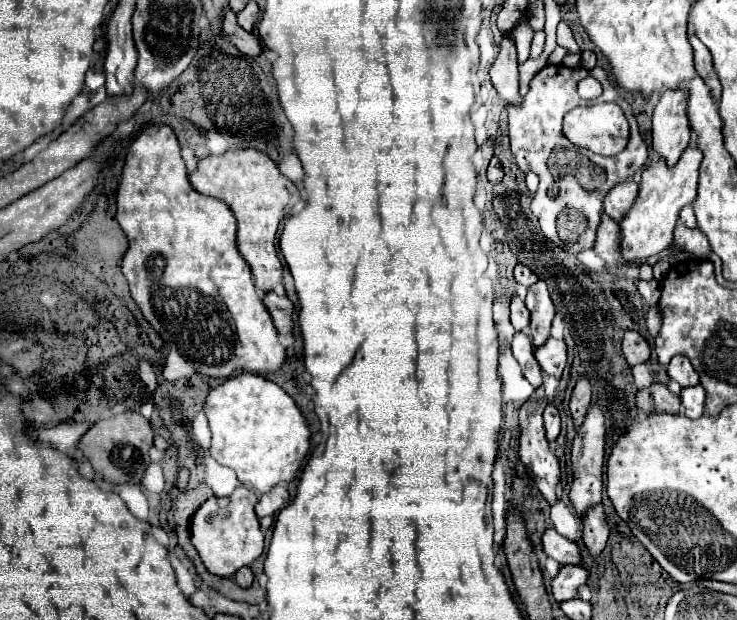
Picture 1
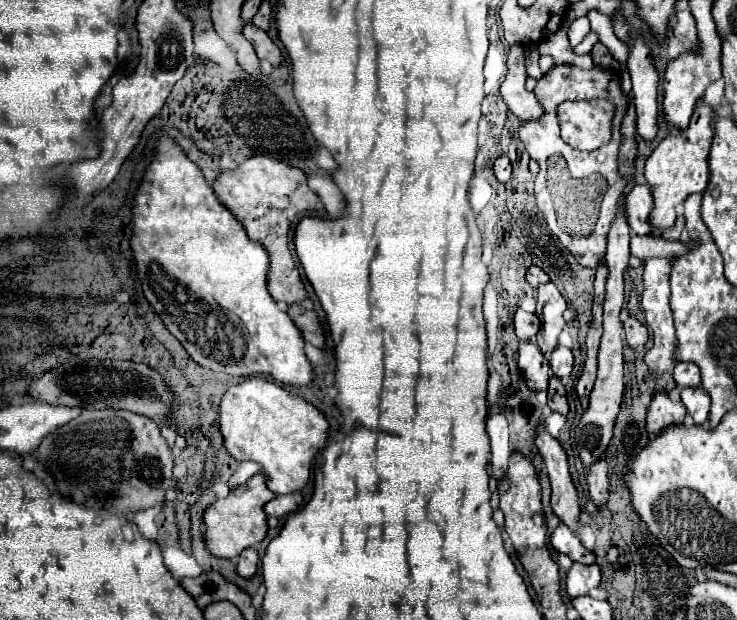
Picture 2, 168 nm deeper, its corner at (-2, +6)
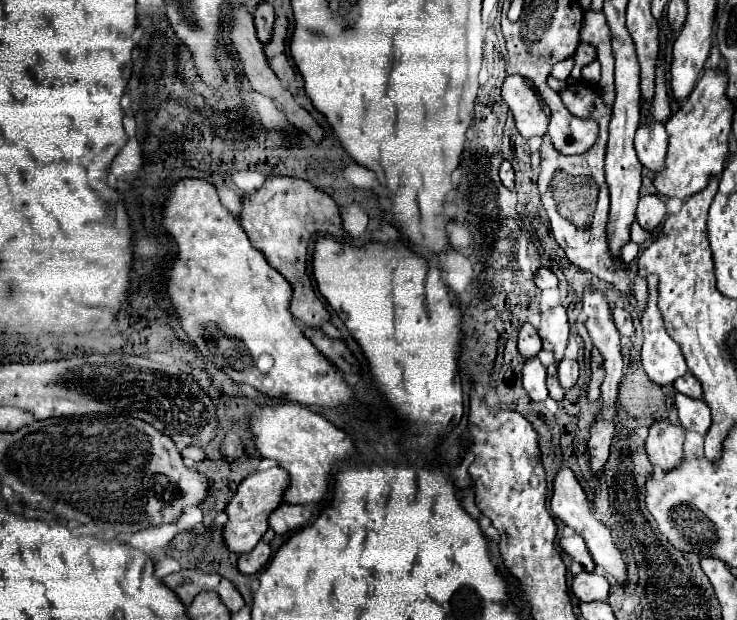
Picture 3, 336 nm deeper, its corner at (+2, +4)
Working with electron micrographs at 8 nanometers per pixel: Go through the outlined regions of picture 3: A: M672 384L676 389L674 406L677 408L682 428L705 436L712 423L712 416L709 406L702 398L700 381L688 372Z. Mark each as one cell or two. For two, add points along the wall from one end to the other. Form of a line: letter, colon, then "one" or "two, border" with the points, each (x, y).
A: two, border (676, 392), (693, 398), (702, 398)

